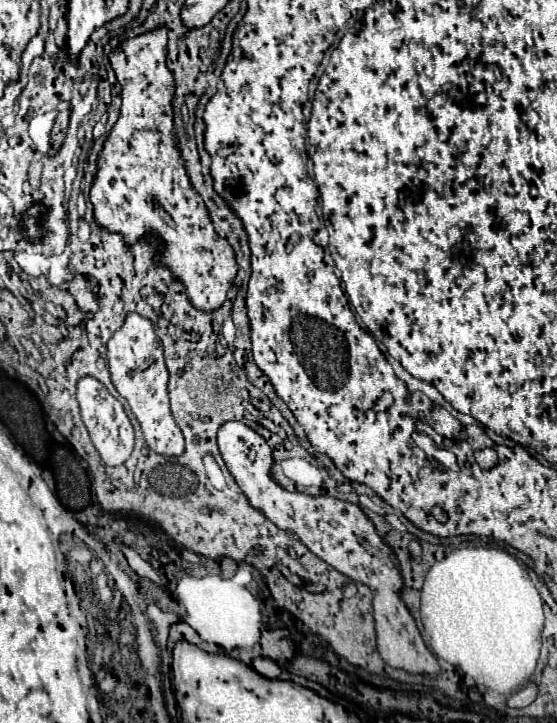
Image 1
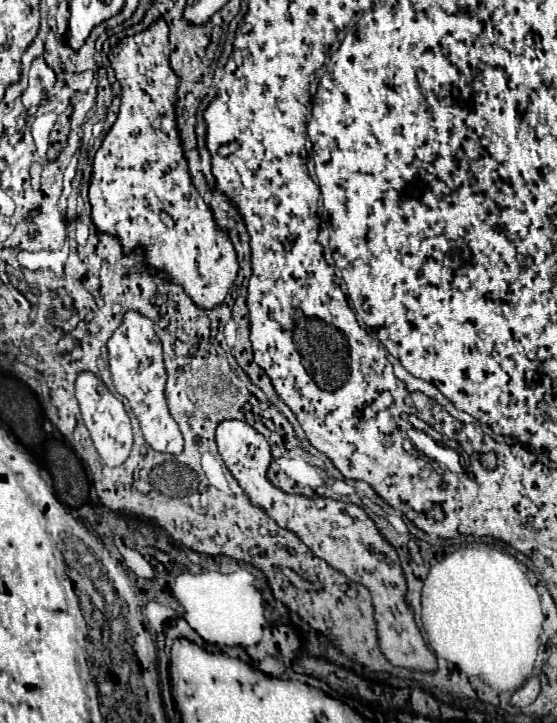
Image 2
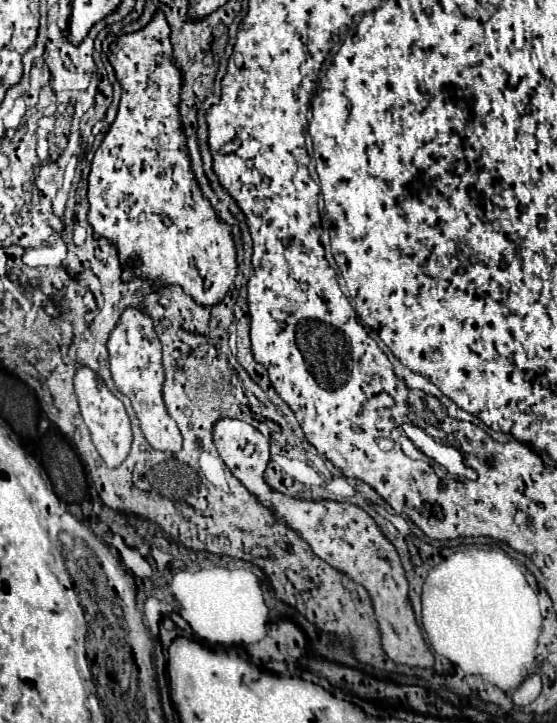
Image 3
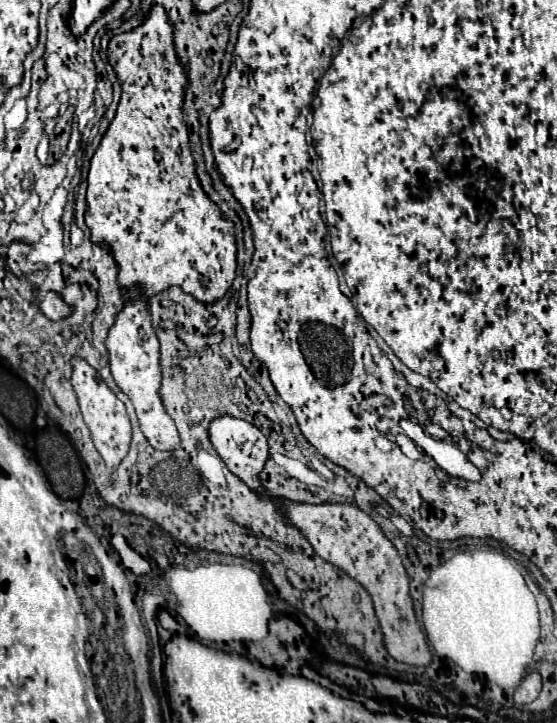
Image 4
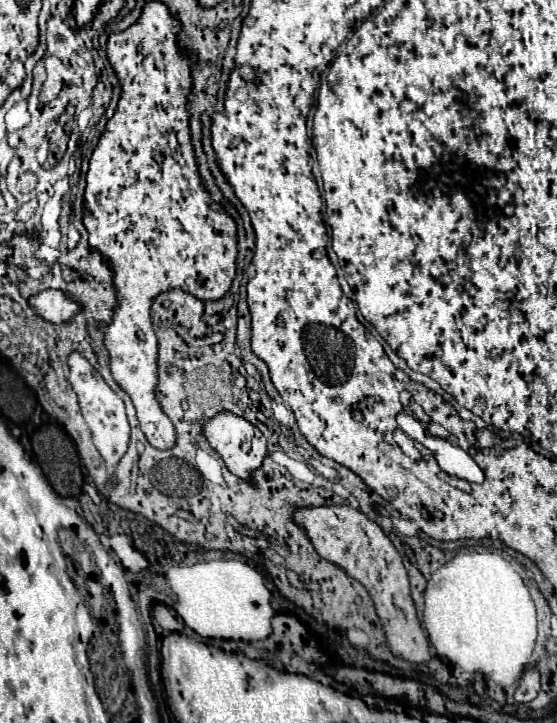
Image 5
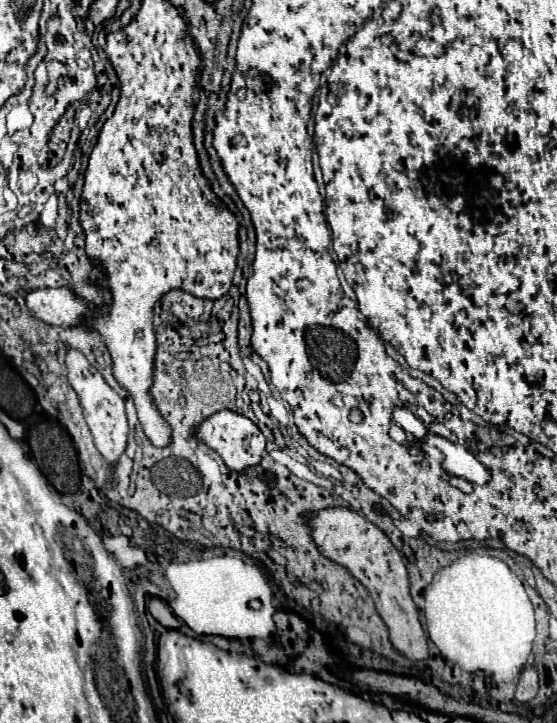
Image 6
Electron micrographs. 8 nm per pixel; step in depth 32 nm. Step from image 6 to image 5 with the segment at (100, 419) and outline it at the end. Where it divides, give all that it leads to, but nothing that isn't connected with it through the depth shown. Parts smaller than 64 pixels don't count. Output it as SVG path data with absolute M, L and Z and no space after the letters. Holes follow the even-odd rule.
M76 351L71 353L67 364L70 366L70 378L68 380L74 388L74 392L78 394L80 410L82 410L82 416L84 416L90 432L92 432L94 446L108 466L116 466L120 462L120 458L126 454L128 442L130 442L130 424L126 418L124 402L110 390L110 386L102 380L98 370L94 370L88 364L88 360L84 356L80 356L80 353Z

